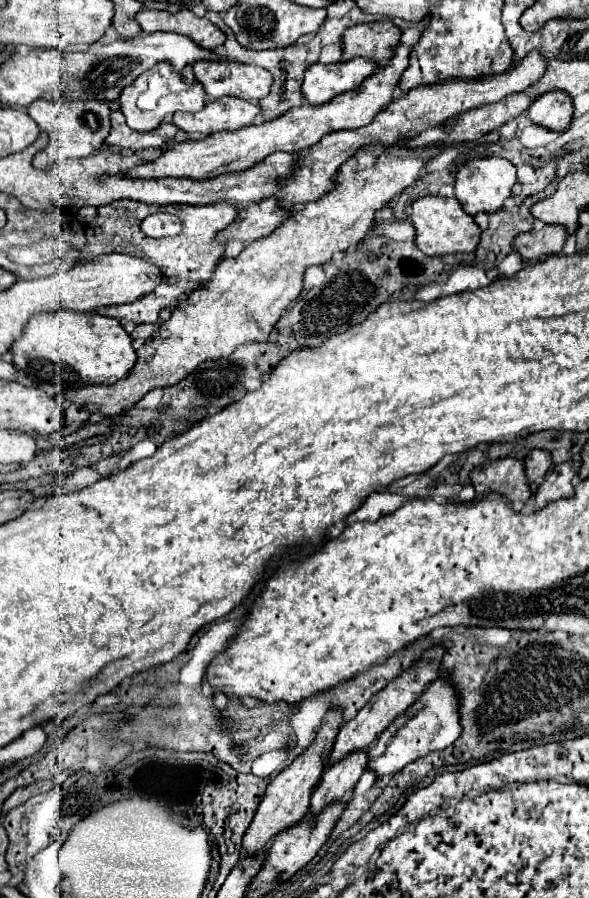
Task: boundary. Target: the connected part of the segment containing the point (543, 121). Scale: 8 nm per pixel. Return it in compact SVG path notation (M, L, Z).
M548 92L534 100L528 108L528 118L552 132L564 132L572 120L572 100L564 92Z

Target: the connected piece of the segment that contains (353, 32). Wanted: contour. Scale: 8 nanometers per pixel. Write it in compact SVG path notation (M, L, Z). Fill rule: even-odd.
M390 20L356 24L342 36L340 62L348 62L360 56L384 66L392 58L392 48L400 42L400 34L400 28L396 28Z

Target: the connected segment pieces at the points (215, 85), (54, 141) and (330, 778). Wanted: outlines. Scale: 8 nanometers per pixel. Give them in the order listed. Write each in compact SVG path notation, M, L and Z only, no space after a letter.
M198 60L194 74L210 100L222 96L260 100L268 96L272 86L272 74L268 70L230 60Z
M36 100L26 112L40 126L42 132L48 134L48 146L34 156L36 168L50 168L58 160L66 158L86 158L92 152L98 152L110 132L110 114L114 110L112 102L52 102L52 100Z
M366 750L350 752L348 756L344 756L344 760L338 760L332 766L328 766L324 770L324 776L320 778L320 784L316 786L316 790L312 794L310 812L318 814L330 802L336 802L336 800L342 800L344 796L348 796L350 790L354 790L356 782L360 780L360 776L364 774L366 768L368 768Z

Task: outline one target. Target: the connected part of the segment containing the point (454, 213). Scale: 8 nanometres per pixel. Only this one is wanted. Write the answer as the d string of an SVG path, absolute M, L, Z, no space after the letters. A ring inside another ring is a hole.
M424 196L412 202L410 206L410 222L416 228L416 246L426 256L440 256L440 254L452 254L454 250L460 252L474 252L480 244L482 230L474 222L472 216L468 216L460 202L456 198L440 198L440 196Z

